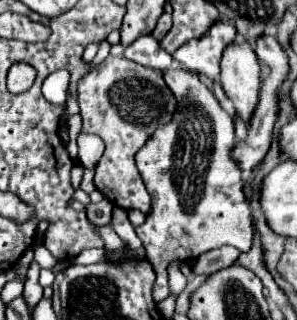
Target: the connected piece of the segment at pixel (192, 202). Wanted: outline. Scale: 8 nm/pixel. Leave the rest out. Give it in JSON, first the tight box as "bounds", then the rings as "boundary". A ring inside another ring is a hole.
{"bounds":[137,69,253,301],"boundary":[[[187,69],[167,71],[165,83],[177,99],[177,109],[169,125],[159,127],[149,141],[137,151],[137,169],[141,179],[151,195],[151,209],[145,217],[145,223],[137,227],[137,237],[143,241],[149,263],[157,273],[155,281],[155,301],[163,301],[170,295],[167,267],[173,261],[191,261],[205,251],[233,245],[241,253],[247,253],[253,243],[253,227],[251,227],[251,209],[243,195],[243,179],[237,165],[231,161],[229,151],[235,141],[233,117],[219,105],[211,89]]]}

